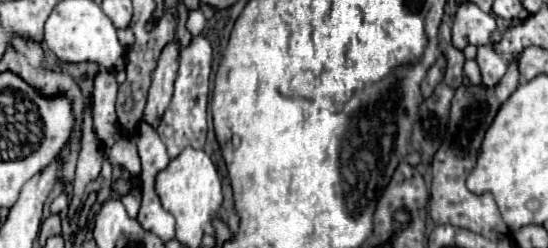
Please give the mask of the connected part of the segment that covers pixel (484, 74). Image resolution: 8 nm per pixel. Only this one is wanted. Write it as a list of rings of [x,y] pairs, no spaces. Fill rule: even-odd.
[[[481,45],[477,49],[475,61],[481,67],[481,79],[483,79],[485,87],[497,85],[507,71],[507,63],[501,59],[501,55],[495,51],[493,45]]]

